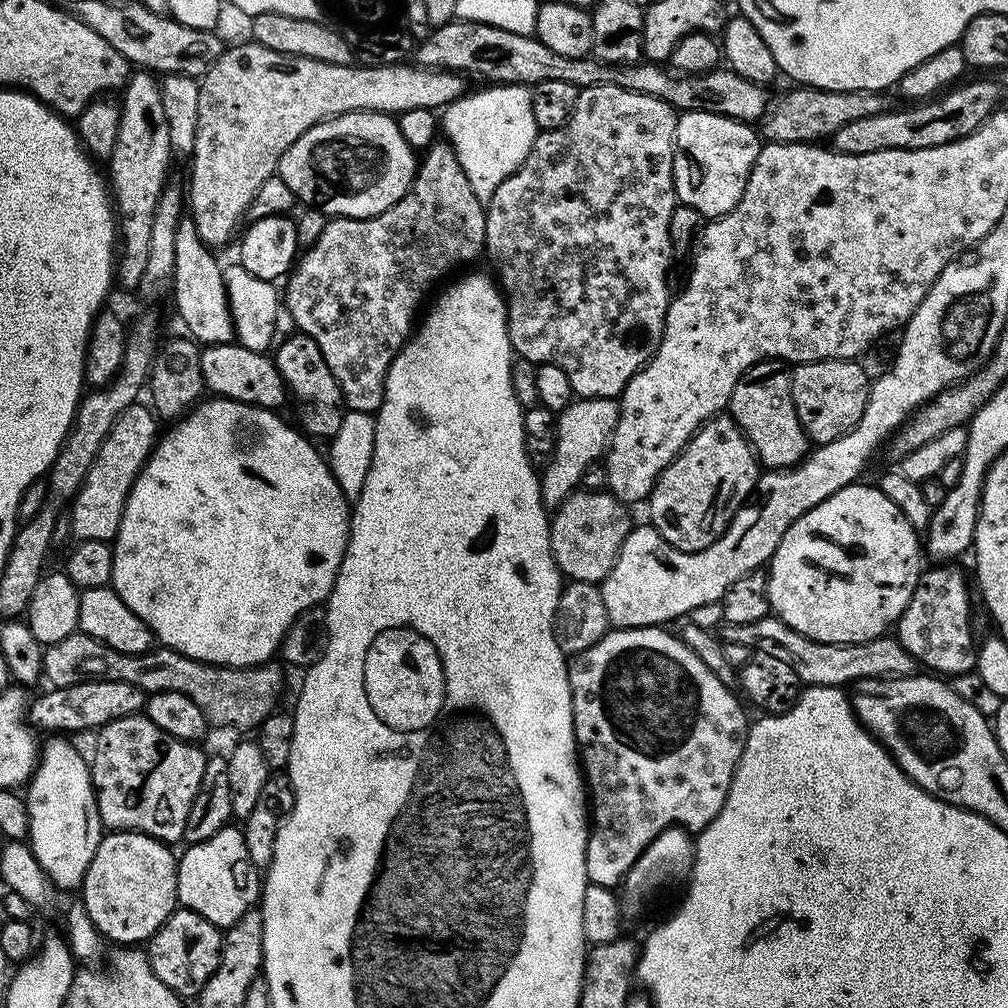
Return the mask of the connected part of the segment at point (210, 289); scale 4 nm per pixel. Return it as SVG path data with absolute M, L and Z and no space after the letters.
M191 218L181 219L174 238L174 266L172 280L176 284L176 312L185 324L187 335L201 346L233 343L236 327L232 324L232 310L228 305L228 291L224 281L224 268L216 261L217 253L202 242L196 224Z

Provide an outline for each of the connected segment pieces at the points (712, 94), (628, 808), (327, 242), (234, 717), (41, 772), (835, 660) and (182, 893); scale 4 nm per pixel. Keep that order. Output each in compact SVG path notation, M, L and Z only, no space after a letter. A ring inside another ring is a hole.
M453 18L449 24L433 27L428 37L419 41L414 60L422 68L458 72L469 77L482 76L488 79L485 81L495 82L500 86L531 86L550 78L562 78L562 82L575 84L579 89L595 84L617 84L631 92L657 96L677 110L716 112L719 116L745 122L759 121L770 104L770 100L764 97L765 85L742 78L727 66L717 66L708 72L671 74L672 76L668 76L667 67L664 69L664 66L656 62L609 66L591 55L566 58L566 54L557 54L555 50L550 50L550 46L537 40L535 35L514 34L514 30L502 30L486 22L459 18Z
M664 626L646 628L616 628L605 632L594 646L585 652L575 653L568 666L568 681L572 691L572 725L576 731L576 746L579 759L582 761L582 772L586 777L586 792L590 797L590 831L588 833L588 849L586 850L586 870L588 879L598 886L615 889L634 866L635 860L650 846L656 836L666 829L679 826L689 833L699 834L704 827L720 813L728 797L732 785L732 776L736 772L736 764L744 752L744 738L748 734L750 719L744 713L745 705L741 697L733 689L728 688L684 645L679 635L668 633Z
M437 142L423 153L407 194L397 204L365 220L349 216L329 219L308 253L297 259L286 280L288 289L282 292L283 307L300 327L297 329L318 342L318 350L322 350L322 358L326 358L326 366L330 366L330 374L334 374L351 411L374 414L380 409L386 374L414 331L416 311L424 295L451 272L459 273L463 264L472 264L485 255L485 211L485 201L474 194L451 144Z
M79 630L73 632L68 635L66 638L62 640L62 642L54 643L51 645L47 645L42 655L42 669L43 675L46 680L50 680L50 684L55 688L65 688L66 686L80 684L84 680L116 680L116 681L124 681L130 682L132 685L140 688L141 691L147 693L153 692L181 692L182 694L186 694L189 698L194 702L194 706L198 706L198 710L202 710L202 714L208 719L209 725L213 729L216 728L237 728L238 731L244 732L247 728L252 728L252 730L259 729L260 723L264 721L264 719L268 716L271 716L273 712L277 711L278 704L276 704L276 699L280 696L280 683L284 680L284 672L285 669L281 667L279 663L276 665L276 662L269 662L267 664L257 664L254 668L226 668L222 664L203 664L201 660L192 660L188 656L182 655L180 652L176 652L172 648L161 647L159 649L160 652L156 652L157 650L149 650L145 653L140 653L139 656L136 655L123 655L120 652L116 652L110 648L105 648L104 645L90 638L89 635L86 635L84 632Z
M54 734L41 745L37 769L29 781L25 804L28 812L28 840L45 873L59 889L76 889L83 883L86 870L93 860L104 835L104 827L97 810L95 788L92 787L91 769L87 759L70 744L67 737Z
M769 614L755 624L729 624L723 630L725 641L756 646L759 640L769 640L781 653L787 654L796 665L796 673L805 685L817 684L820 688L836 688L839 684L852 684L867 678L895 678L911 676L917 671L917 661L895 638L869 640L866 644L823 644L798 634L786 622Z
M225 826L210 838L197 844L188 844L185 852L178 856L176 865L176 898L181 908L194 910L202 914L221 930L227 930L231 924L238 922L242 914L257 907L262 896L262 872L250 862L246 850L244 833L239 827Z

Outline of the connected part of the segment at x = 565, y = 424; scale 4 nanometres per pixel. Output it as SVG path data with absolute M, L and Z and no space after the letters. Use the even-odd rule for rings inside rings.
M576 398L566 410L558 413L556 445L539 473L540 497L545 509L555 510L569 494L581 487L586 469L607 453L619 417L619 403L612 398Z

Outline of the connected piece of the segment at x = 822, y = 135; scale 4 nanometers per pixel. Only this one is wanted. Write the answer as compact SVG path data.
M796 86L793 87L793 92L790 93L784 100L780 100L771 105L767 109L766 115L763 117L762 125L764 124L764 132L762 128L762 136L767 143L770 144L815 144L817 142L824 142L831 138L835 132L838 130L842 130L842 126L848 125L849 122L858 122L858 118L870 118L871 115L874 114L882 114L883 112L889 111L890 104L888 104L888 100L883 91L878 92L824 92L821 88L809 88L807 86Z

